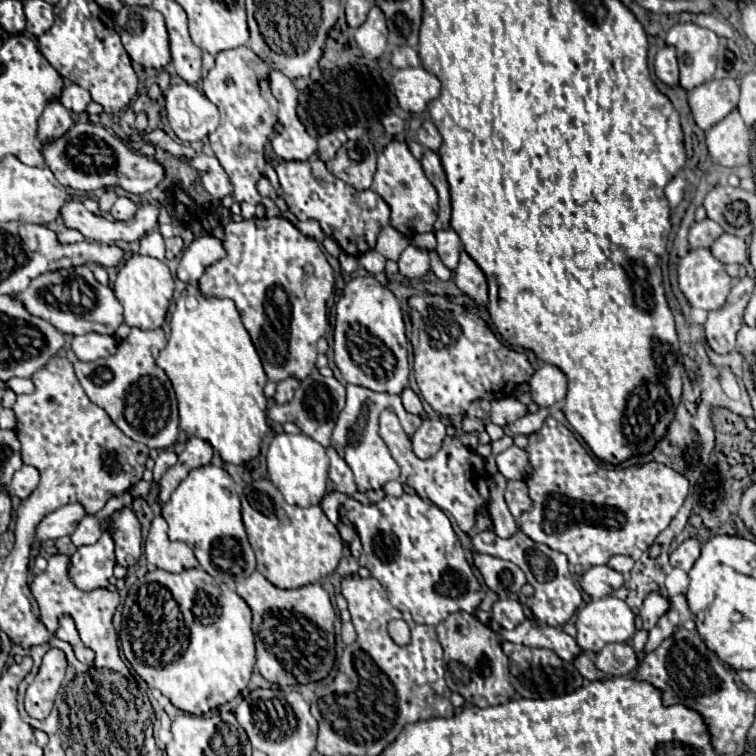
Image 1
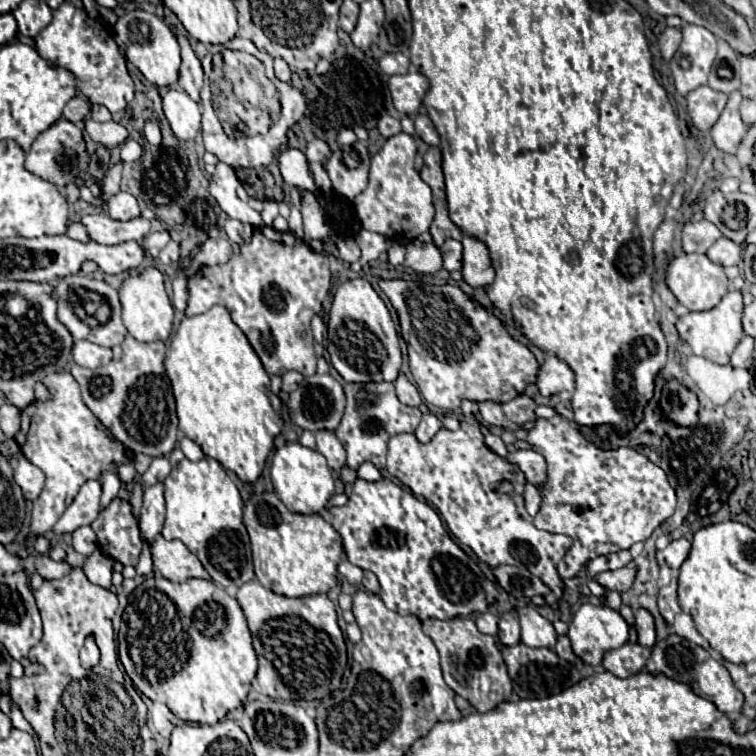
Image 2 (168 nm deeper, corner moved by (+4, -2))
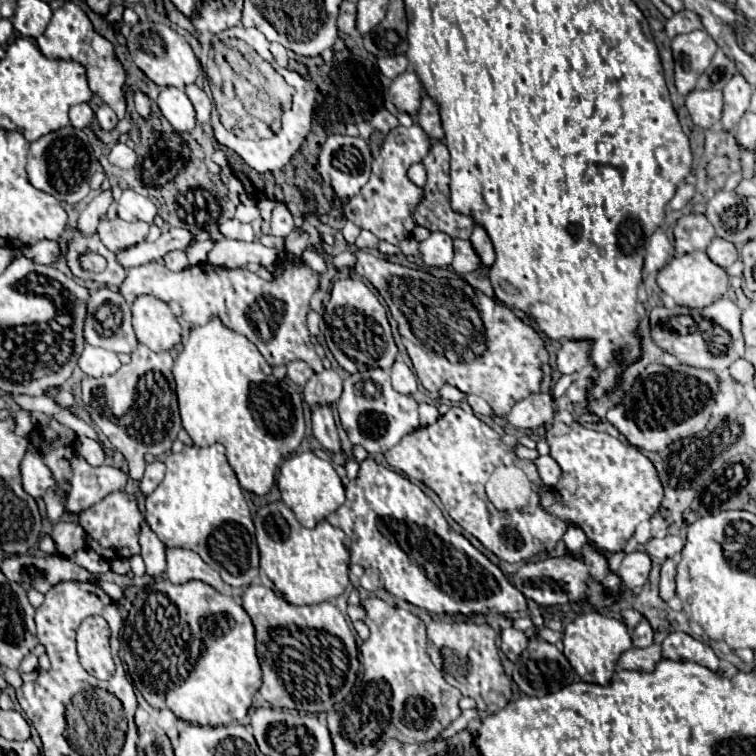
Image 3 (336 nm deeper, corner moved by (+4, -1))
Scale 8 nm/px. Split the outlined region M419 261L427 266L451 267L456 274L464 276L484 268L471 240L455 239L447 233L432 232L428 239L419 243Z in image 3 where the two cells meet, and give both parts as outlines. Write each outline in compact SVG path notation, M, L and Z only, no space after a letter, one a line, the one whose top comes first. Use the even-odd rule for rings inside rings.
M432 232L419 243L419 261L427 266L451 267L454 258L454 240L447 233Z
M455 239L454 258L453 262L451 262L451 269L463 277L464 274L481 268L484 268L484 265L473 248L471 240Z

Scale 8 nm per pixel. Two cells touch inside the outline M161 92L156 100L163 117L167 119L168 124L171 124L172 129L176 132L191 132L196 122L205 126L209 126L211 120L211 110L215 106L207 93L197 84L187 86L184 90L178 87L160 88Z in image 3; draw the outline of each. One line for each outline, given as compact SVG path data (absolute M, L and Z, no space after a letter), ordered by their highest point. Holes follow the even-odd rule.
M192 84L184 89L196 112L196 122L209 126L211 110L215 106L207 93L197 84Z
M172 86L160 89L156 102L168 124L176 132L191 132L196 125L196 112L185 90Z

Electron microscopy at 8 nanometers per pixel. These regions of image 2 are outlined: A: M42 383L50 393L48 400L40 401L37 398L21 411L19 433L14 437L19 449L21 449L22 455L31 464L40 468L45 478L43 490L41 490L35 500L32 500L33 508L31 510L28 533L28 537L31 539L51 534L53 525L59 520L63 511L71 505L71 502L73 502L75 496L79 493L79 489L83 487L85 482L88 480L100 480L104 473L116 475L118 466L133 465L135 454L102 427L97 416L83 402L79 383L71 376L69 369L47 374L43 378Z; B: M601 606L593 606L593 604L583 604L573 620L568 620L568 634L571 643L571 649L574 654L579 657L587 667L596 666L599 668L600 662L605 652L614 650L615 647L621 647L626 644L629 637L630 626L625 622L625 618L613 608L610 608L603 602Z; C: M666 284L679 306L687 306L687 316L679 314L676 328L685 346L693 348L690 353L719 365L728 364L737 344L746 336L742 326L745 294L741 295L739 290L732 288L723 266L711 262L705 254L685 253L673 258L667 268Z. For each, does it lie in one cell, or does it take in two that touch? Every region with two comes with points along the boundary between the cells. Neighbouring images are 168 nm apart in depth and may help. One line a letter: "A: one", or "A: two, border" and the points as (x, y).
A: one
B: one
C: two, border (731, 287), (718, 303), (710, 309), (687, 311)

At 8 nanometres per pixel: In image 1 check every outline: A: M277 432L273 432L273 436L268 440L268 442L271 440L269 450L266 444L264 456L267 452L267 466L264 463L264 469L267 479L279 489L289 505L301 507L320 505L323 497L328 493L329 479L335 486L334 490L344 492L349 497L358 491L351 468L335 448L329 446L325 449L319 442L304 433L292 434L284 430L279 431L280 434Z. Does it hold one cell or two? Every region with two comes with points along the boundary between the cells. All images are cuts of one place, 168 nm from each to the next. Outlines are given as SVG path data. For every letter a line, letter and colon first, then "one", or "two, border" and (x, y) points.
A: two, border (326, 449), (325, 452), (329, 459), (328, 479)

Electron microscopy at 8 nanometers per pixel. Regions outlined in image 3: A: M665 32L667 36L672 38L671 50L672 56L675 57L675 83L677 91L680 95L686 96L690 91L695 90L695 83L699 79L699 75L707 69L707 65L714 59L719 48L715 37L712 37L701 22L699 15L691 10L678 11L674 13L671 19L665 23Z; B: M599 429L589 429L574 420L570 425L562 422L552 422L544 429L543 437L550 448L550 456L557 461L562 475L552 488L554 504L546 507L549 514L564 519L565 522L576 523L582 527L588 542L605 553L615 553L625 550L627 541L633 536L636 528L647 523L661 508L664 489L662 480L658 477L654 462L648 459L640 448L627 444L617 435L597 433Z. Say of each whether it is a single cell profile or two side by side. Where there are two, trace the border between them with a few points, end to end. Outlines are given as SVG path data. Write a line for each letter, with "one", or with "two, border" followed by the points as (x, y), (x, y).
A: two, border (703, 29), (699, 28), (679, 33), (672, 38)
B: one

